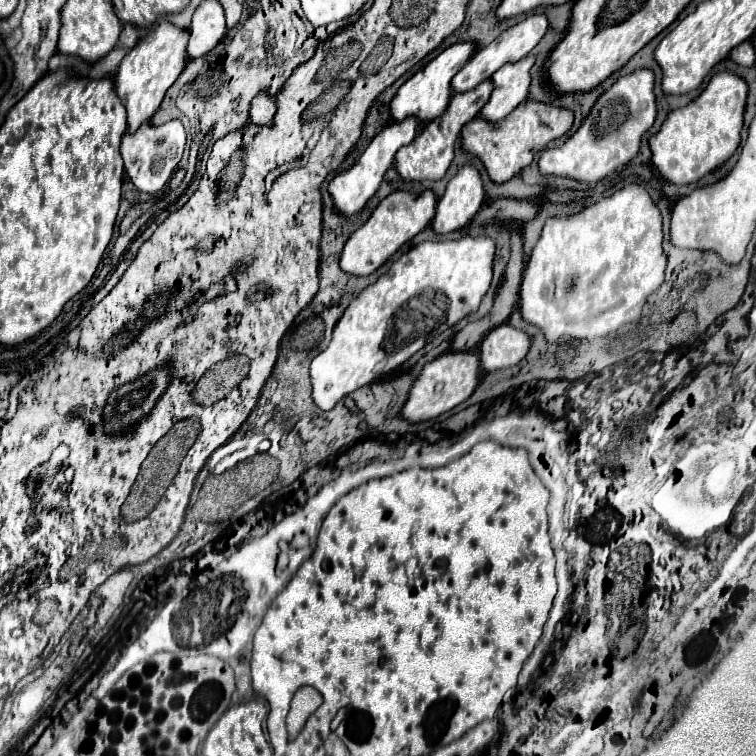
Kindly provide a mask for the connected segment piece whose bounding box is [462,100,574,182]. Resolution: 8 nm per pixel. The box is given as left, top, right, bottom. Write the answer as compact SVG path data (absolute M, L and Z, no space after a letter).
M526 100L500 122L488 122L484 118L474 118L472 122L468 122L462 128L462 148L484 162L494 182L508 182L510 178L514 178L526 166L532 164L536 152L544 150L552 140L566 134L572 128L572 124L574 124L572 110Z

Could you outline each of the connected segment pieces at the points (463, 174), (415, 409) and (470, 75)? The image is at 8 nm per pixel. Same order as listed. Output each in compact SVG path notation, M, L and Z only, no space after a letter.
M466 164L448 182L444 196L438 200L432 230L436 234L448 234L464 228L484 202L484 184L480 172Z
M446 352L428 362L414 382L408 402L402 408L402 418L410 422L424 422L450 412L464 400L468 400L480 382L480 360L474 352Z
M540 12L540 14L530 14L528 18L524 18L522 22L518 22L516 26L504 30L494 42L490 42L490 44L484 46L484 48L478 48L478 50L474 52L474 56L470 58L470 64L466 64L464 70L460 70L460 72L454 76L454 80L452 80L454 92L468 92L470 88L478 86L482 80L488 80L488 78L490 78L498 68L502 68L504 64L508 64L508 62L518 62L520 58L524 58L526 54L530 54L530 50L544 38L546 30L548 30L548 18L546 18L546 14L542 14L542 12Z

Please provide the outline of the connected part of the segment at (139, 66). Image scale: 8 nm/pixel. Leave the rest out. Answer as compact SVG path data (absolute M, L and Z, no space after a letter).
M162 20L146 38L142 38L120 62L116 82L116 94L122 100L128 114L128 132L138 130L160 108L166 90L176 82L188 62L188 30L176 28Z

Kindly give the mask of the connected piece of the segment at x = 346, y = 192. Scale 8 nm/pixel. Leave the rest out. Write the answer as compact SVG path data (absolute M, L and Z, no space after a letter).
M410 116L410 118L402 120L402 122L392 122L390 126L386 126L386 128L368 144L368 148L364 150L364 154L358 158L358 162L356 162L350 170L338 174L338 176L328 184L328 190L330 190L332 198L334 198L334 204L336 204L336 208L338 208L342 214L348 214L348 216L350 216L350 214L356 214L356 212L362 210L362 206L376 194L376 190L378 190L378 186L380 186L380 182L382 182L386 170L394 164L396 152L398 152L402 146L408 146L408 144L416 138L416 132L418 132L418 120L416 120L414 116Z

